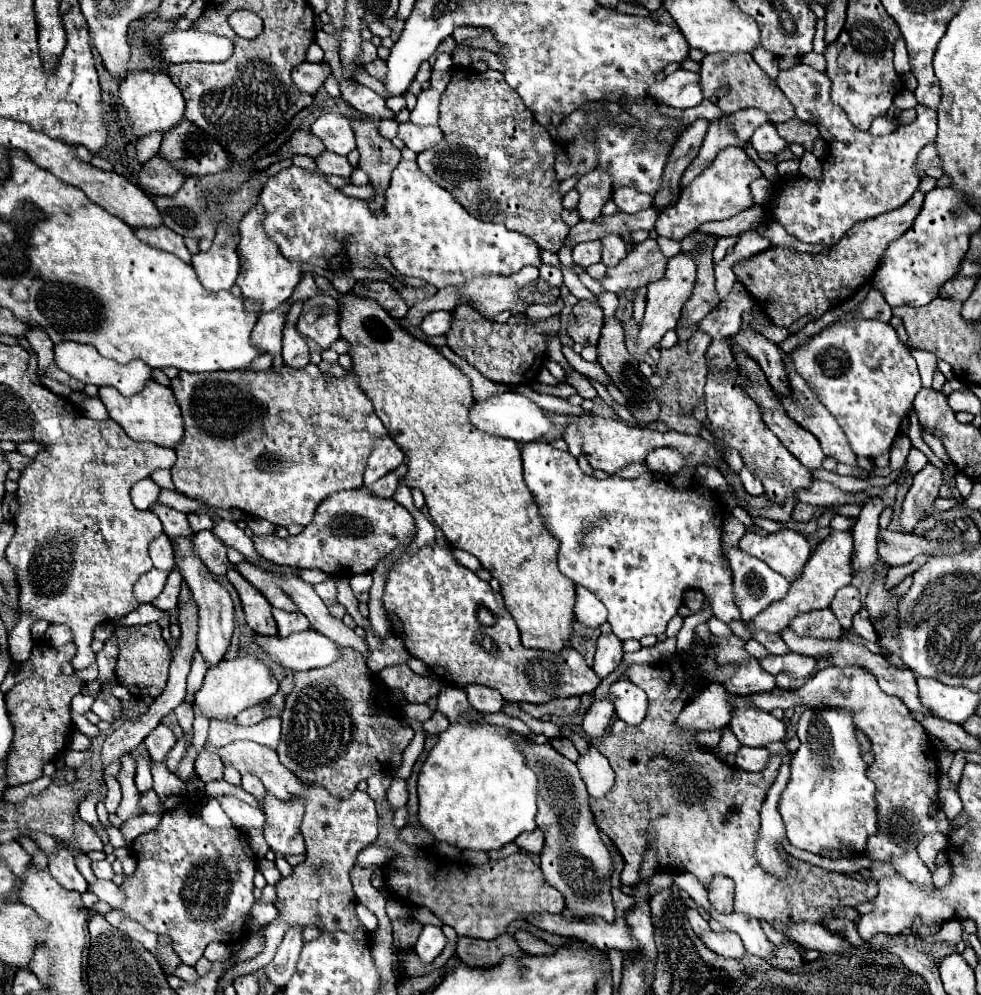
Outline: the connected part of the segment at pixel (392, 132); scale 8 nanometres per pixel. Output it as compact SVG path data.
M379 120L377 124L379 124L379 132L383 138L391 140L397 136L397 122L395 120Z

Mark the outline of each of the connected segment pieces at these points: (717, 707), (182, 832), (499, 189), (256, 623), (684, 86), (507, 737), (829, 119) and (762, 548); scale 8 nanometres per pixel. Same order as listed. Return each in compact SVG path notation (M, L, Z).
M711 682L695 700L685 704L683 712L675 720L675 726L687 732L719 730L731 720L731 698L733 694L729 694L721 684Z
M187 804L179 810L167 810L159 826L147 834L141 834L133 840L131 852L137 860L137 868L131 876L127 876L121 884L125 902L119 912L149 932L167 934L173 942L173 950L179 954L183 964L193 966L201 956L209 942L237 942L243 936L245 920L255 904L253 898L253 876L255 876L255 854L249 850L247 836L239 832L235 826L211 830L199 818L199 804Z
M453 68L447 90L441 96L439 106L439 126L443 130L443 140L417 156L419 168L441 188L451 192L471 216L483 222L501 222L509 230L529 236L541 250L559 252L569 234L569 226L563 222L559 180L555 174L555 142L549 132L533 118L525 108L523 100L515 90L503 80L497 70L477 72L473 68Z
M235 566L229 568L227 572L229 582L235 586L235 590L239 592L239 600L243 606L243 614L245 620L249 624L251 630L255 630L257 634L265 634L265 636L277 636L277 624L273 620L271 614L271 604L267 602L267 598L255 590L237 570Z
M679 68L669 74L663 82L655 82L649 88L649 94L661 98L663 104L671 108L693 108L703 100L703 92L699 88L699 74Z
M453 724L445 732L439 734L439 742L431 748L427 760L421 766L419 772L419 782L417 782L417 796L419 796L419 824L437 840L437 842L447 842L459 850L499 850L507 842L513 842L519 834L531 832L537 828L535 824L535 814L537 814L537 776L533 770L525 766L523 756L517 752L515 740L503 726L491 726L491 724L477 724L477 726L465 726L465 724Z
M797 64L779 72L777 86L793 104L795 118L815 124L821 132L821 138L831 144L829 158L823 164L821 180L809 180L801 176L791 178L771 200L773 206L769 214L779 224L783 224L791 236L807 244L833 246L855 222L901 208L913 196L921 180L915 170L917 154L937 136L935 110L917 104L917 120L913 124L901 124L895 132L877 138L855 128L847 114L829 100L831 82L825 72L817 72L807 64Z
M779 530L767 538L761 538L759 534L743 536L741 550L761 558L771 570L783 574L787 582L799 578L811 556L807 540L795 530Z

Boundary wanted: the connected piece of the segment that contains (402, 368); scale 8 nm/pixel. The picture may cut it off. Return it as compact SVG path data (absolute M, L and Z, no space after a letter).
M315 276L315 284L323 294L339 300L341 340L349 344L349 356L353 360L353 372L359 378L359 388L373 402L375 414L407 456L409 470L399 484L421 490L433 522L443 530L449 544L471 552L481 566L489 570L495 580L499 580L505 608L519 626L523 646L559 652L563 644L569 642L571 624L575 620L575 584L571 584L571 580L567 580L567 576L563 576L557 568L559 542L553 540L553 536L543 528L537 504L523 482L521 452L517 442L489 436L471 426L469 408L473 404L473 394L469 378L447 358L443 358L435 346L415 340L411 334L403 332L399 322L379 308L375 300L355 294L337 294L333 284L321 276Z

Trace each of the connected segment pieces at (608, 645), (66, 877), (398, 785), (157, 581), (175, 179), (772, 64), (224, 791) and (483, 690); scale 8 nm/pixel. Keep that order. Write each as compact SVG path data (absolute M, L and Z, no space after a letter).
M611 632L611 634L601 634L597 640L597 652L595 652L595 664L593 670L599 678L609 676L621 662L623 658L623 648L621 640Z
M57 844L57 852L47 856L47 868L49 874L67 890L75 890L75 892L87 892L87 882L85 878L79 874L79 870L75 868L75 856L73 852L65 846L65 844Z
M395 778L393 780L393 784L391 784L391 788L387 790L387 802L389 802L389 806L393 808L393 810L397 810L397 808L403 808L405 804L407 804L407 788L405 788L405 780L401 780L401 778Z
M151 570L147 574L143 574L137 582L135 582L135 598L139 602L151 602L157 594L161 594L163 586L167 580L167 572L159 572L159 570Z
M153 156L139 172L139 186L157 196L175 194L185 180L187 176L183 176L183 172L175 172L161 156Z
M757 46L753 52L753 58L755 58L755 62L775 80L775 76L777 76L777 72L780 71L779 66L777 66L777 58L771 54L771 52L767 52L767 50L763 50L761 46Z
M224 779L209 782L205 785L205 792L209 797L217 797L223 795L232 795L244 801L247 804L252 804L253 807L258 807L257 799L245 792L241 787L235 787L227 783Z
M463 686L463 690L467 692L467 698L469 698L469 704L483 712L483 714L489 714L489 712L501 712L501 706L503 706L503 698L497 690L493 688L487 688L487 686Z

